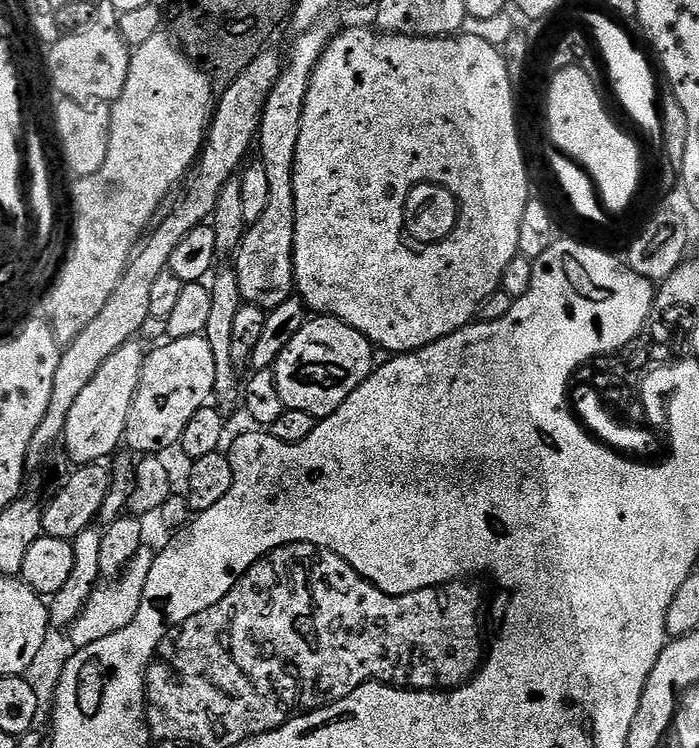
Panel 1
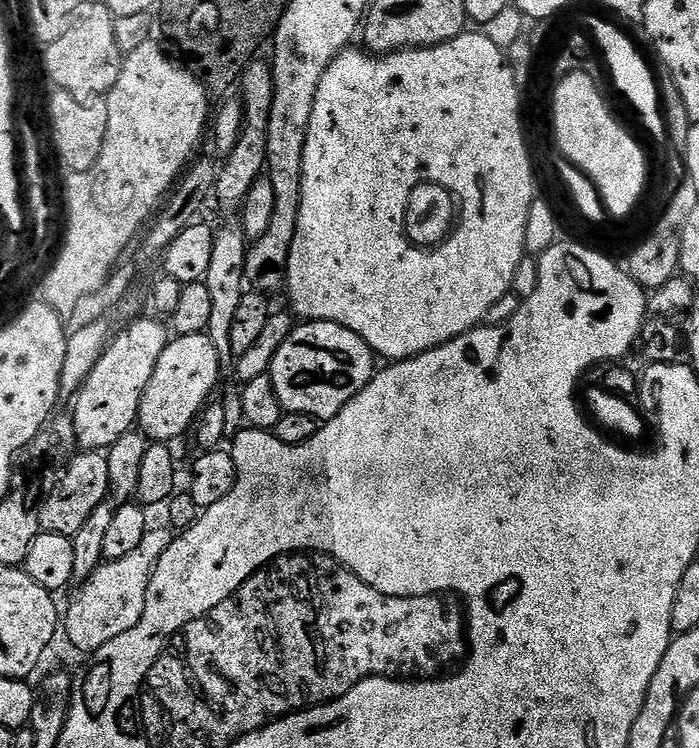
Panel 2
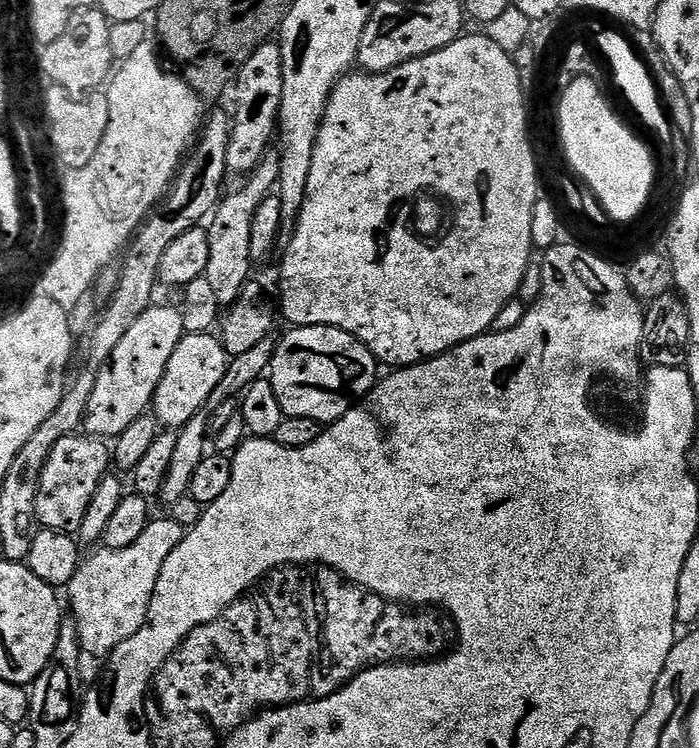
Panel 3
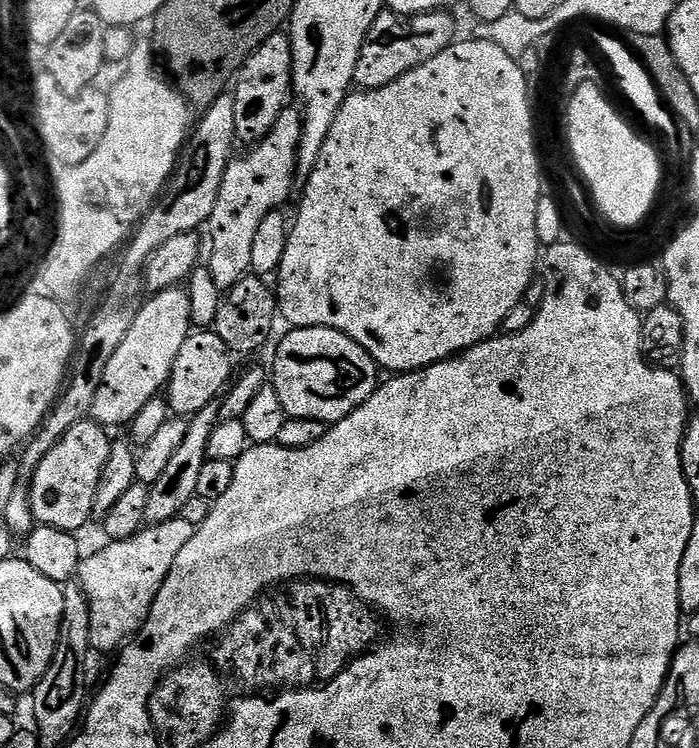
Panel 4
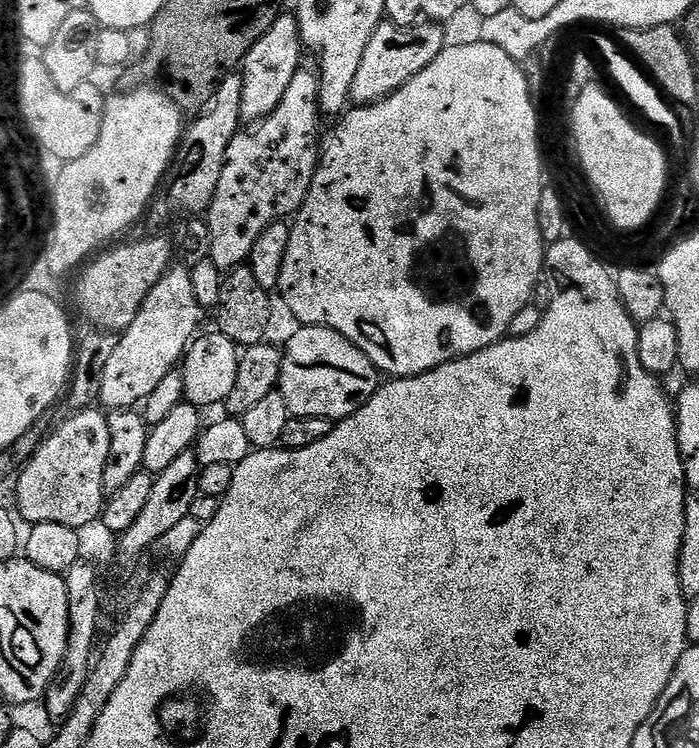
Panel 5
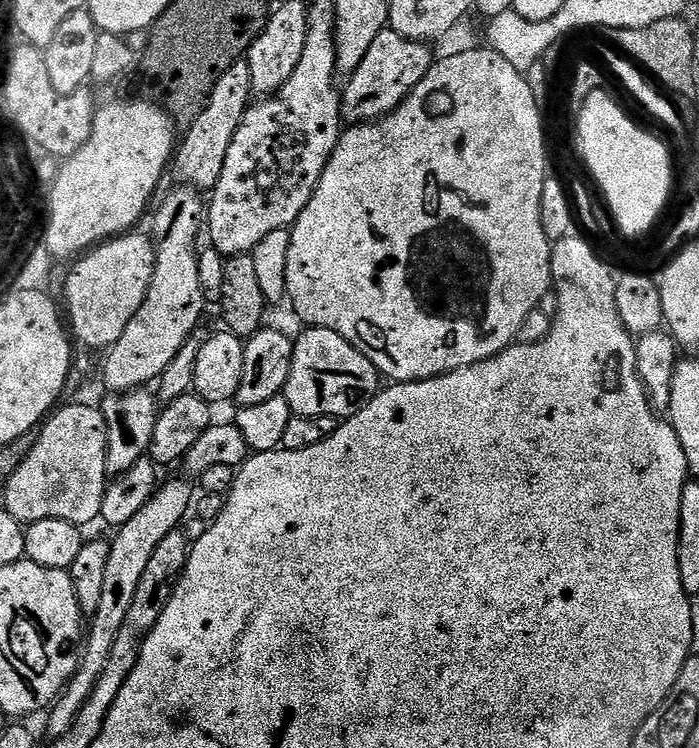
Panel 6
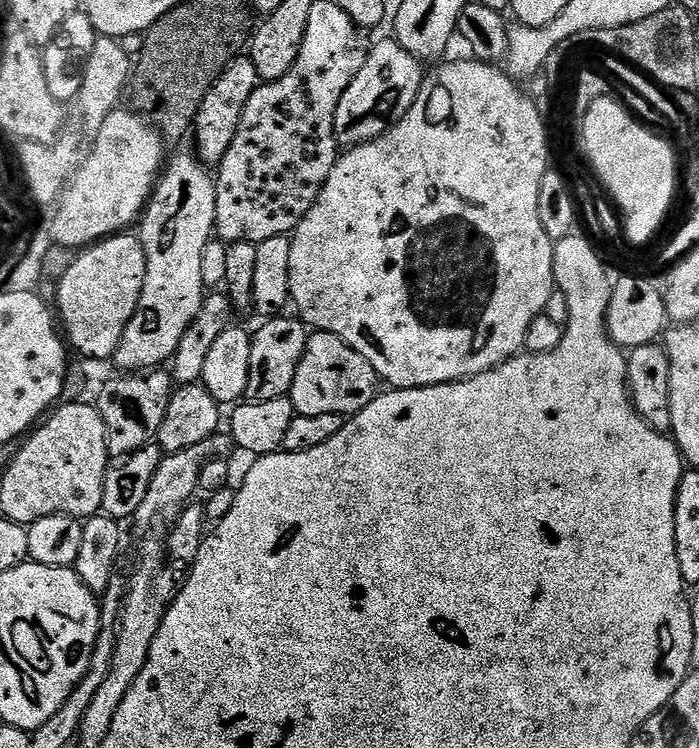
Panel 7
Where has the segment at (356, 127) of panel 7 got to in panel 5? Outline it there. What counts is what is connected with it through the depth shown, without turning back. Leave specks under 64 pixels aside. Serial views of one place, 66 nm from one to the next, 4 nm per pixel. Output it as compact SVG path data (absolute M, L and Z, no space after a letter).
M391 22L380 24L378 30L374 30L374 38L370 38L370 42L366 45L366 54L362 54L362 63L358 65L358 75L354 78L351 103L363 106L385 100L387 96L394 94L402 86L406 86L406 82L410 82L414 74L426 70L426 66L430 66L430 62L434 62L434 58L438 58L438 54L444 48L444 29L440 24L425 22L411 28L403 28Z

